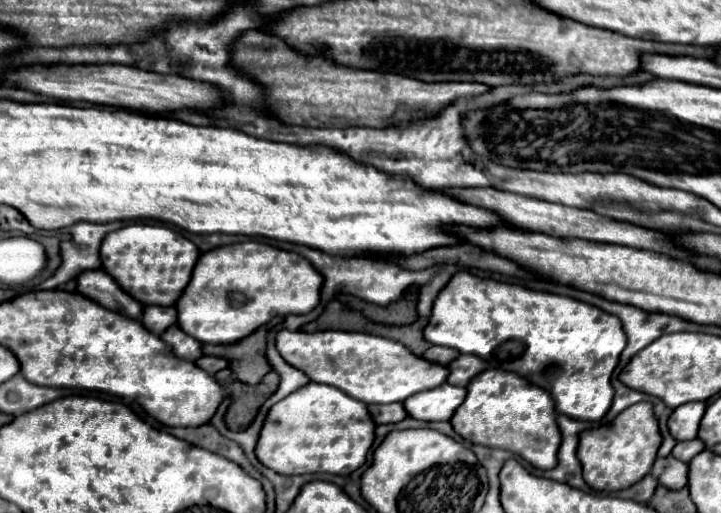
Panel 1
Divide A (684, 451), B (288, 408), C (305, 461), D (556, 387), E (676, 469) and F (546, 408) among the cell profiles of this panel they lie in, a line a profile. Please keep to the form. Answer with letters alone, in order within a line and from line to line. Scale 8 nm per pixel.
A
B C
D
E
F

